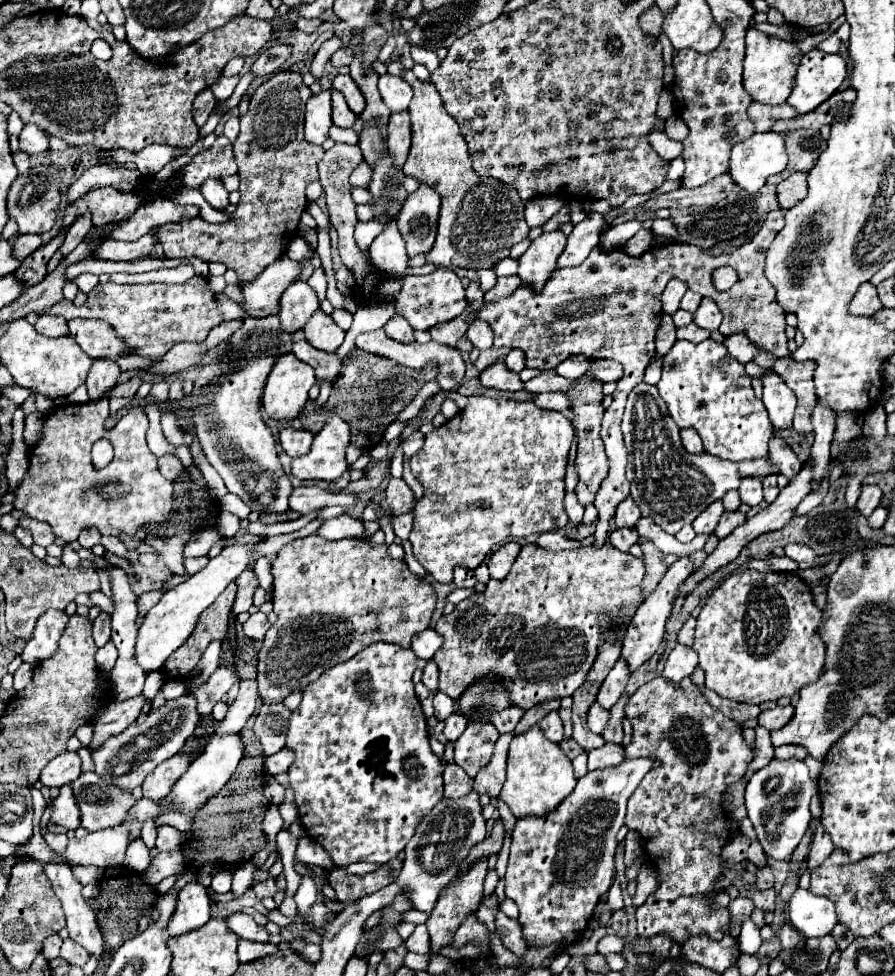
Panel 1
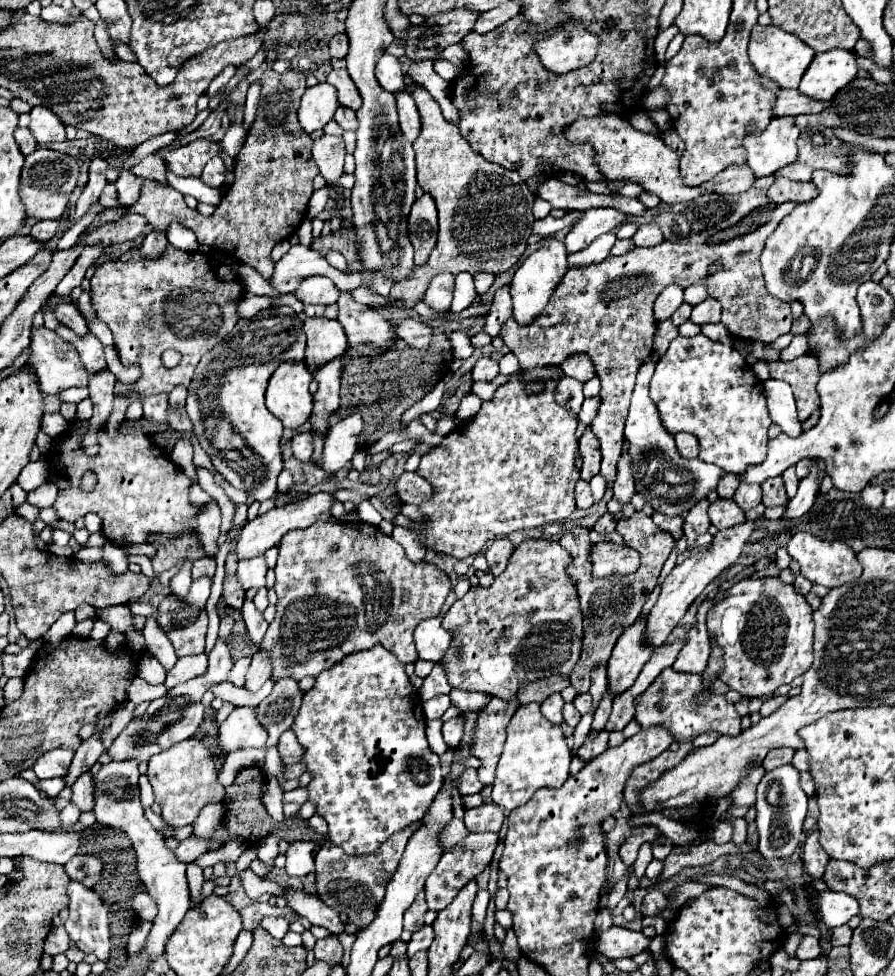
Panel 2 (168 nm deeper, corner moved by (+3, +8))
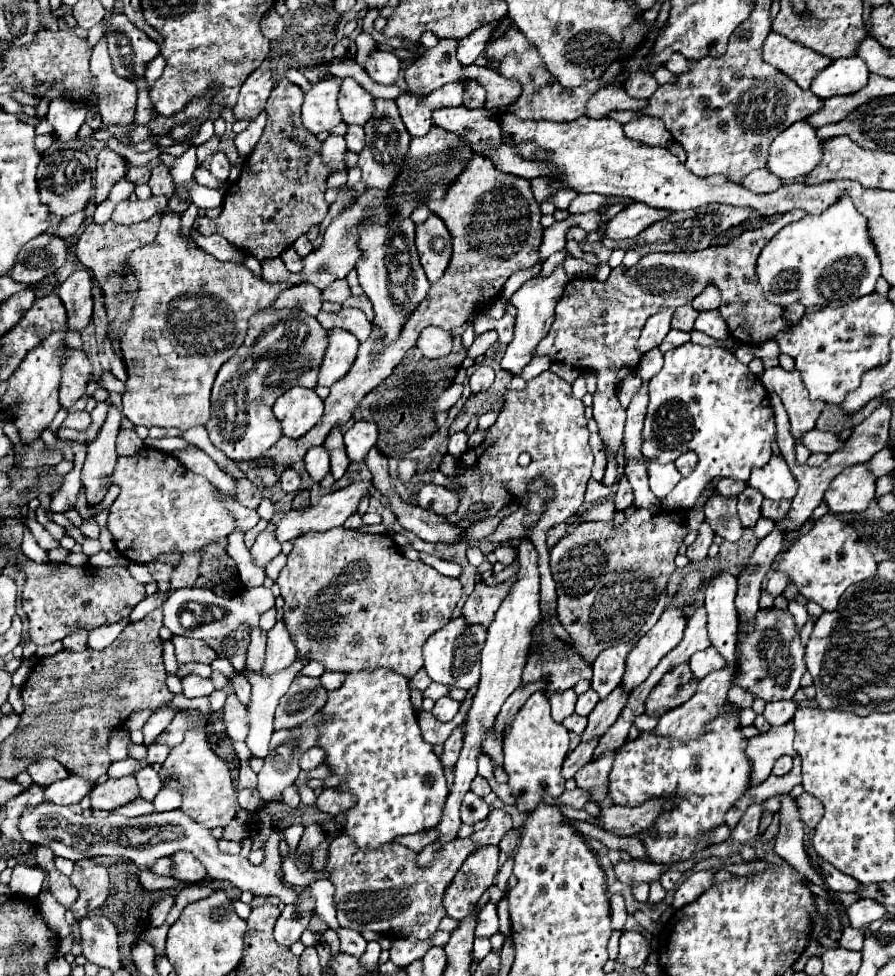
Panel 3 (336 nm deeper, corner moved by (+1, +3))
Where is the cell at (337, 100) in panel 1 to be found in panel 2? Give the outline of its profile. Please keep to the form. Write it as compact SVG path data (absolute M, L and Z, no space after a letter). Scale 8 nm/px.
M339 107L335 113L335 121L341 125L341 129L345 131L355 131L357 129L357 117L355 111L347 109L347 107Z

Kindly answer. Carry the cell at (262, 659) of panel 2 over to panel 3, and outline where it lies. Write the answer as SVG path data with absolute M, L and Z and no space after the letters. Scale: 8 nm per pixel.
M277 622L269 632L267 632L267 652L265 652L265 664L261 674L271 676L277 674L285 668L289 668L297 660L295 646L285 630L283 622Z

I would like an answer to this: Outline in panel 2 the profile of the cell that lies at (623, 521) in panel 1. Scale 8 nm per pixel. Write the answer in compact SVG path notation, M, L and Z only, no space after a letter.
M623 439L623 453L621 461L617 463L617 477L613 483L613 497L619 503L629 503L633 495L635 495L635 481L629 469L629 443Z

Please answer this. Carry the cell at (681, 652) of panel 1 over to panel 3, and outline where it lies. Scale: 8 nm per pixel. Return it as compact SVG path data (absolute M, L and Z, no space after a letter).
M705 648L701 652L695 652L691 658L689 658L689 666L691 666L691 672L695 674L695 678L705 678L711 670L719 670L723 668L723 656L713 648Z

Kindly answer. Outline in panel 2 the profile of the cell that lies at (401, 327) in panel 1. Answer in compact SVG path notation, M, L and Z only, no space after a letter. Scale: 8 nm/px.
M409 317L397 323L397 335L415 349L427 349L431 345L431 335L433 335L433 327L429 327L427 323Z

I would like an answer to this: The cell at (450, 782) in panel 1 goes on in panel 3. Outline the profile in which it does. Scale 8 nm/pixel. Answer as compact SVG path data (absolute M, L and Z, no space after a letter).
M475 776L475 780L471 782L471 792L475 792L477 796L487 796L491 792L491 786L483 776Z

